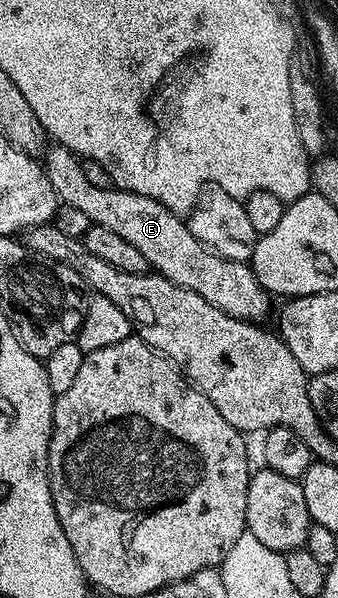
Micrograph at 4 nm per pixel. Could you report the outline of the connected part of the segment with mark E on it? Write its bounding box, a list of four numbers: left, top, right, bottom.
[41,146,273,321]

